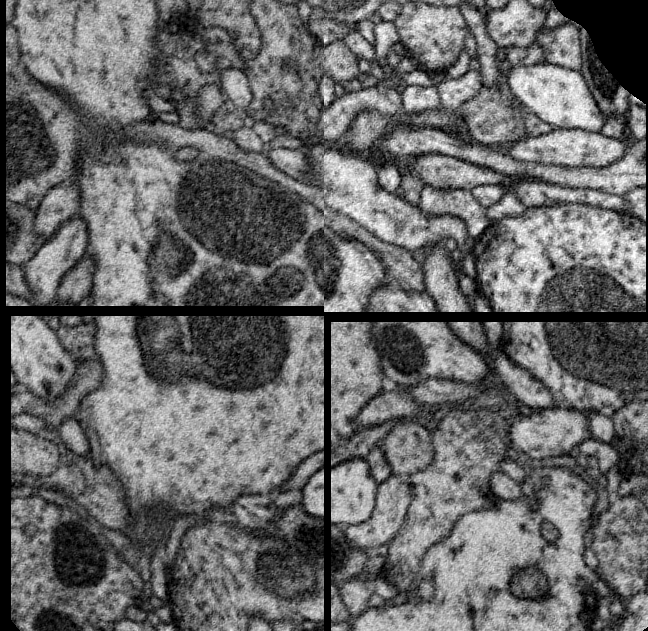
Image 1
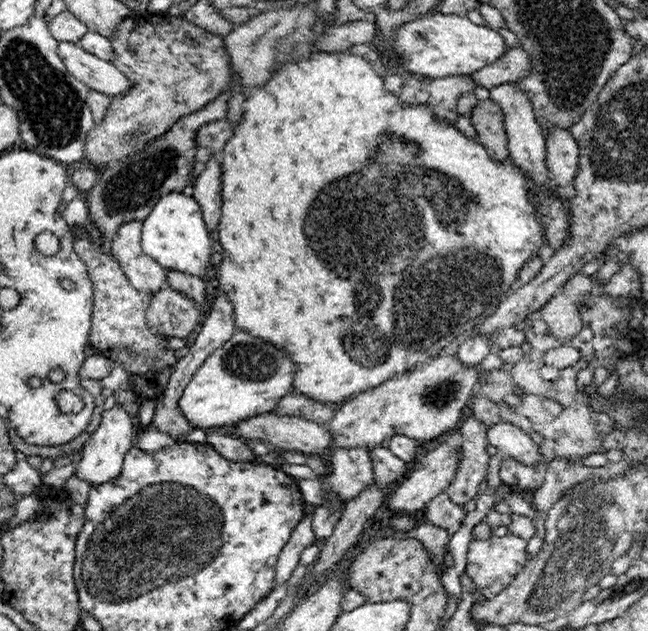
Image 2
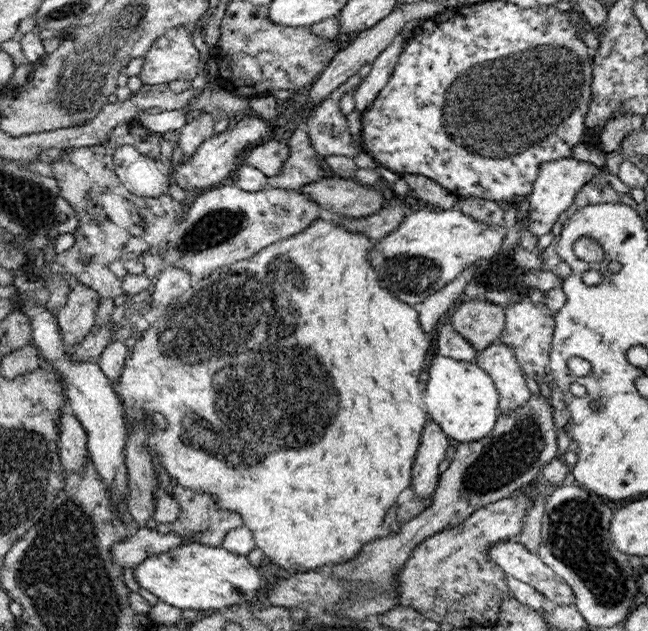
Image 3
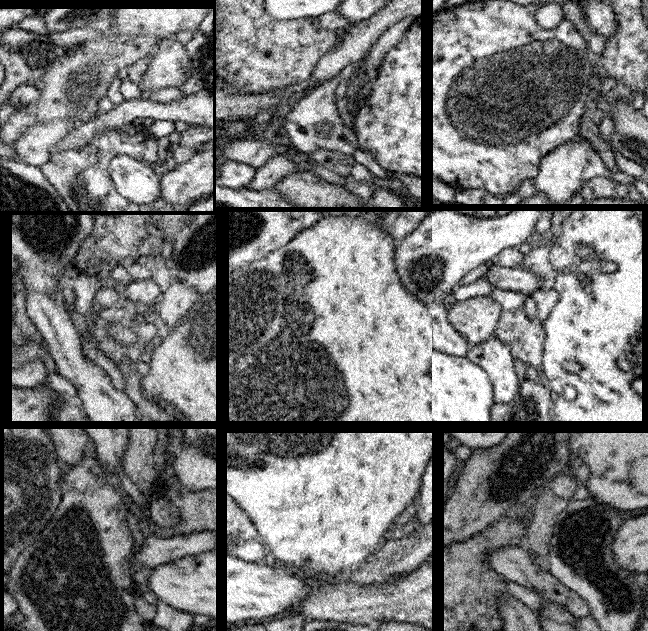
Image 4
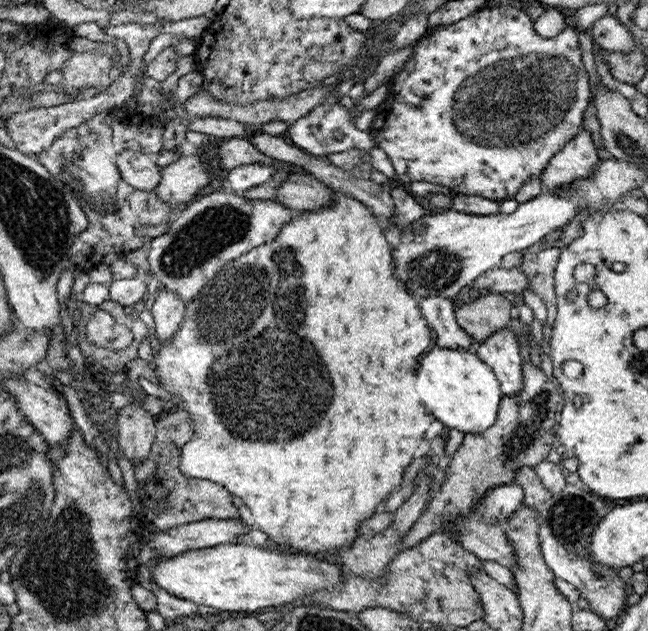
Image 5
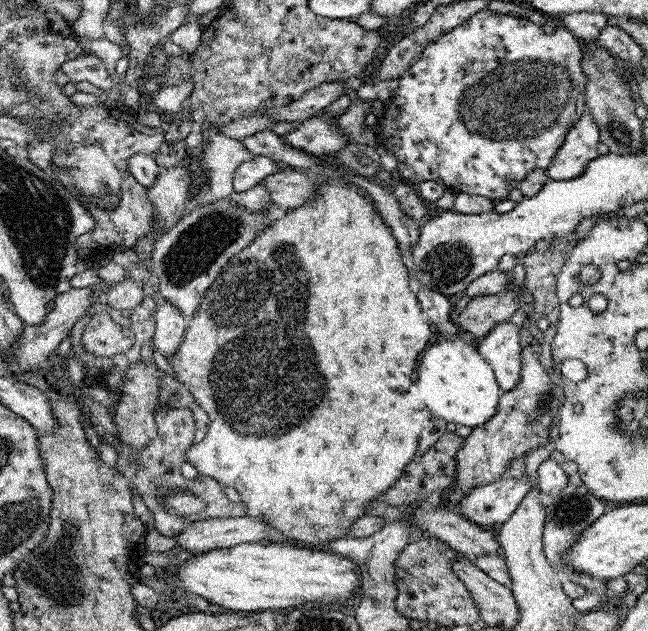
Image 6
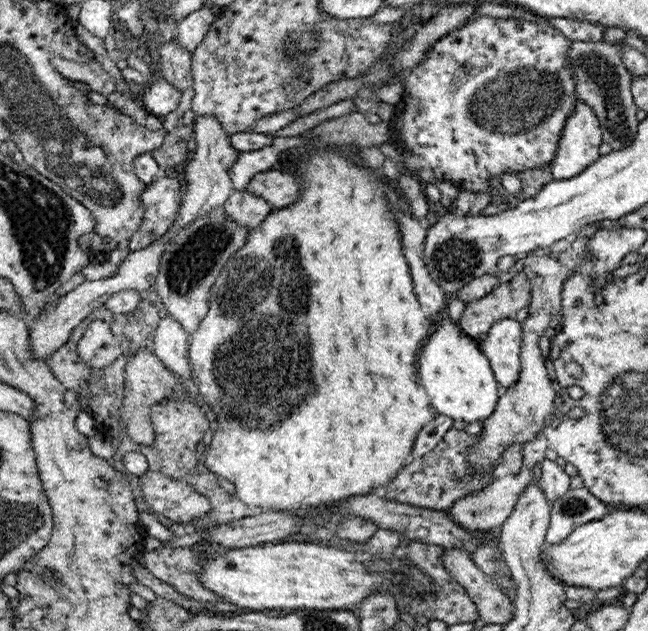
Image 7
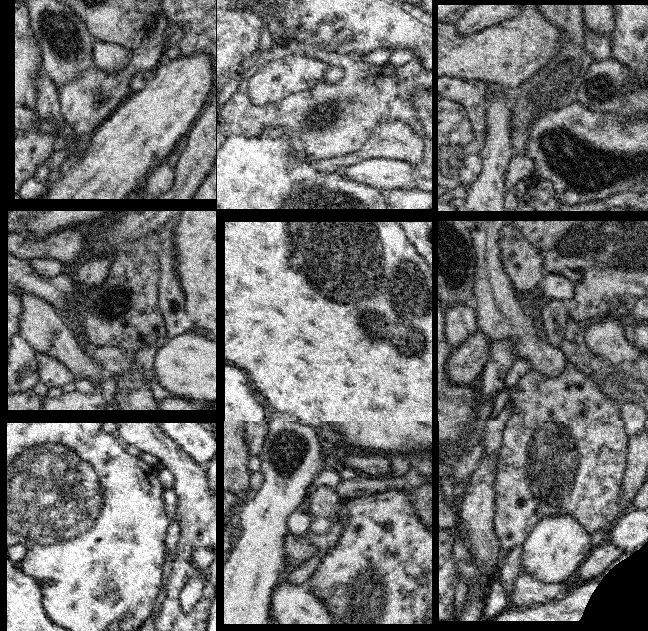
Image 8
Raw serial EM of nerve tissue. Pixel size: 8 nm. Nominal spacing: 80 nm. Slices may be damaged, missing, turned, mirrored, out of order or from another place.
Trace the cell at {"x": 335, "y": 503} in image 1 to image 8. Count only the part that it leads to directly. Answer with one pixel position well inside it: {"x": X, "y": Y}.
{"x": 190, "y": 366}

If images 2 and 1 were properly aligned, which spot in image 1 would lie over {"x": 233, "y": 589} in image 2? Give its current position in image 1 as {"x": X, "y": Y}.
{"x": 600, "y": 236}

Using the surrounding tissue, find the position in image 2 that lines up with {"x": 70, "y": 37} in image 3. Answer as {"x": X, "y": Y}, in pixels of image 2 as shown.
{"x": 596, "y": 577}

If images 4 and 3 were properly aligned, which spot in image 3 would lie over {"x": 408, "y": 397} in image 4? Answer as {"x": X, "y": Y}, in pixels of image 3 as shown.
{"x": 396, "y": 395}

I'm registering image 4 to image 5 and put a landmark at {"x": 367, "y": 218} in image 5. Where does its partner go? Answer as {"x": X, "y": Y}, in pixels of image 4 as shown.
{"x": 379, "y": 220}

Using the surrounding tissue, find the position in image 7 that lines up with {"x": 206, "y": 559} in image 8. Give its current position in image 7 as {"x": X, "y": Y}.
{"x": 589, "y": 254}

